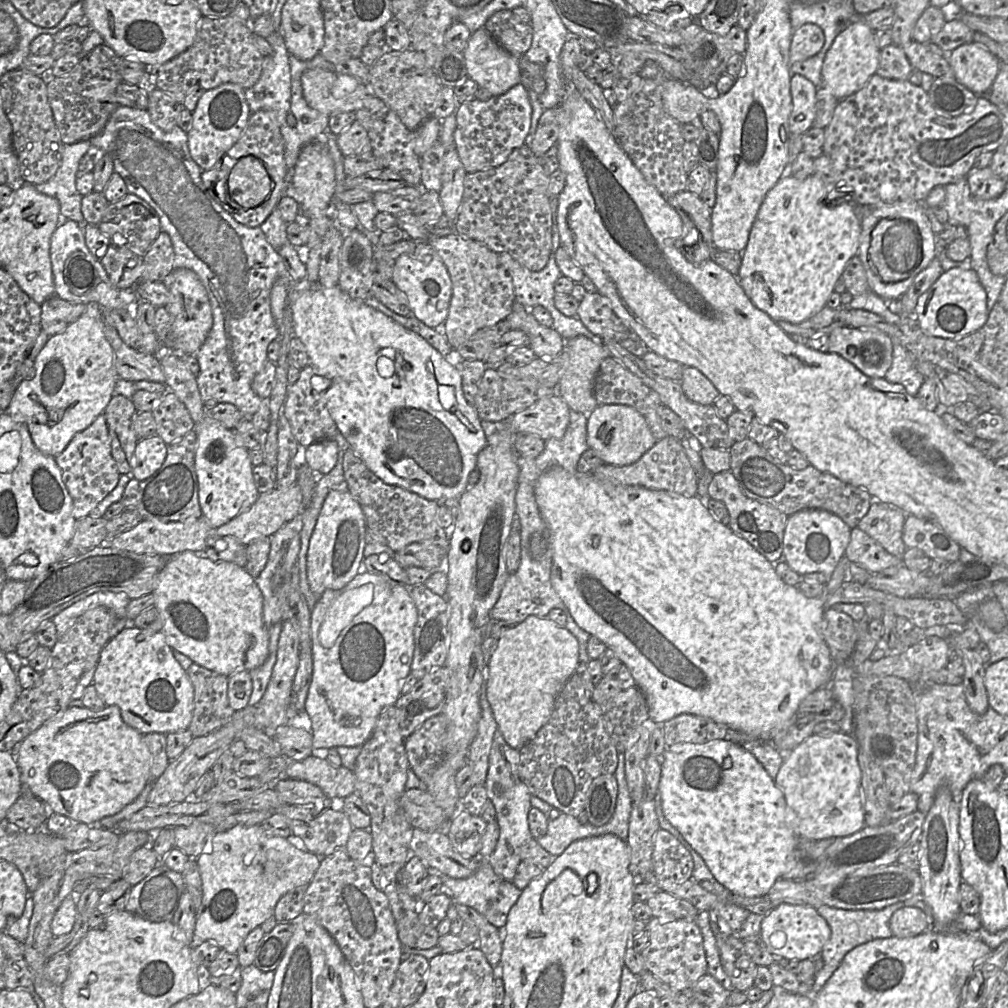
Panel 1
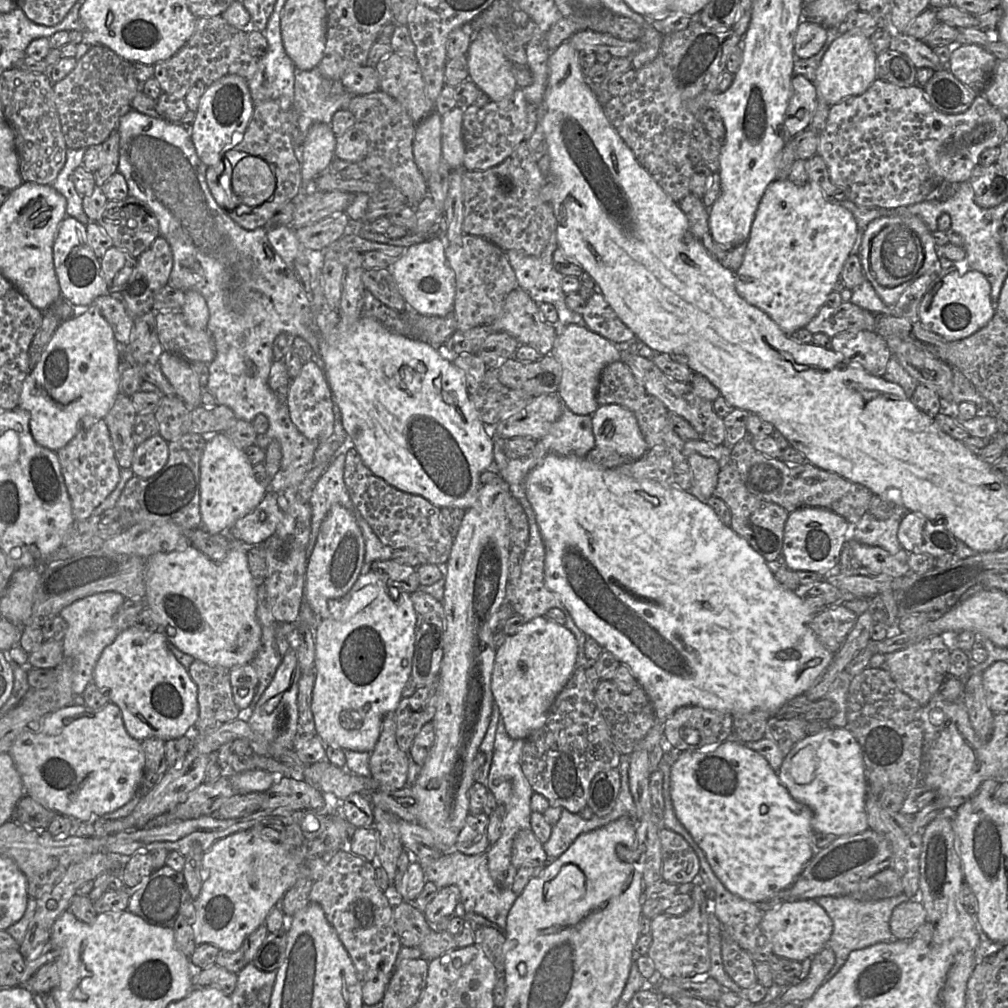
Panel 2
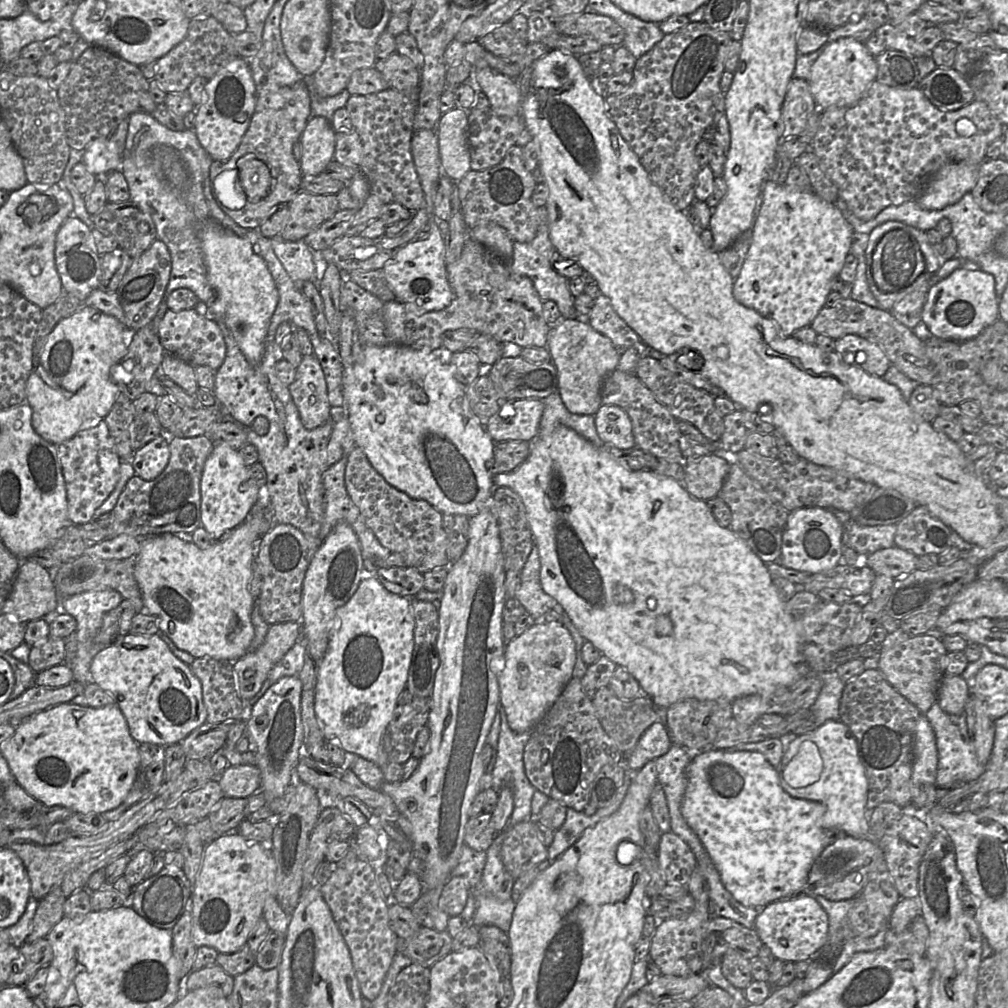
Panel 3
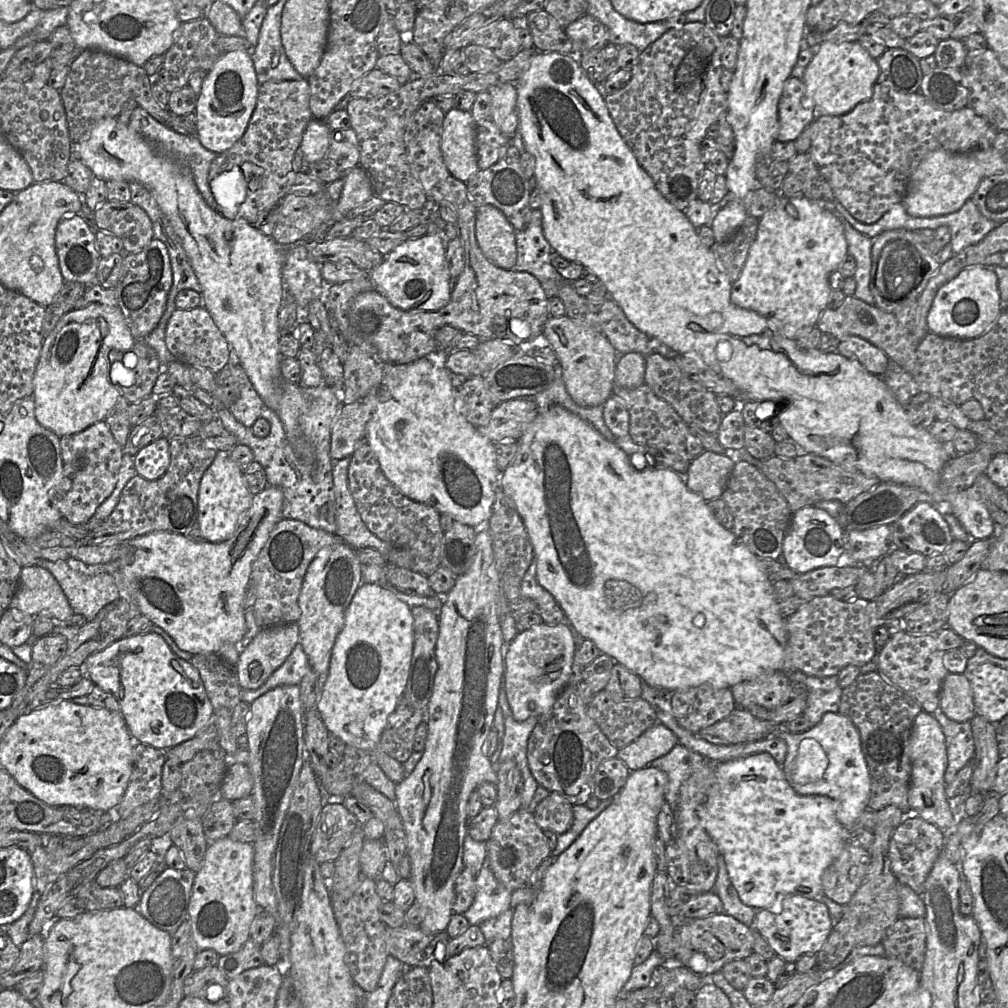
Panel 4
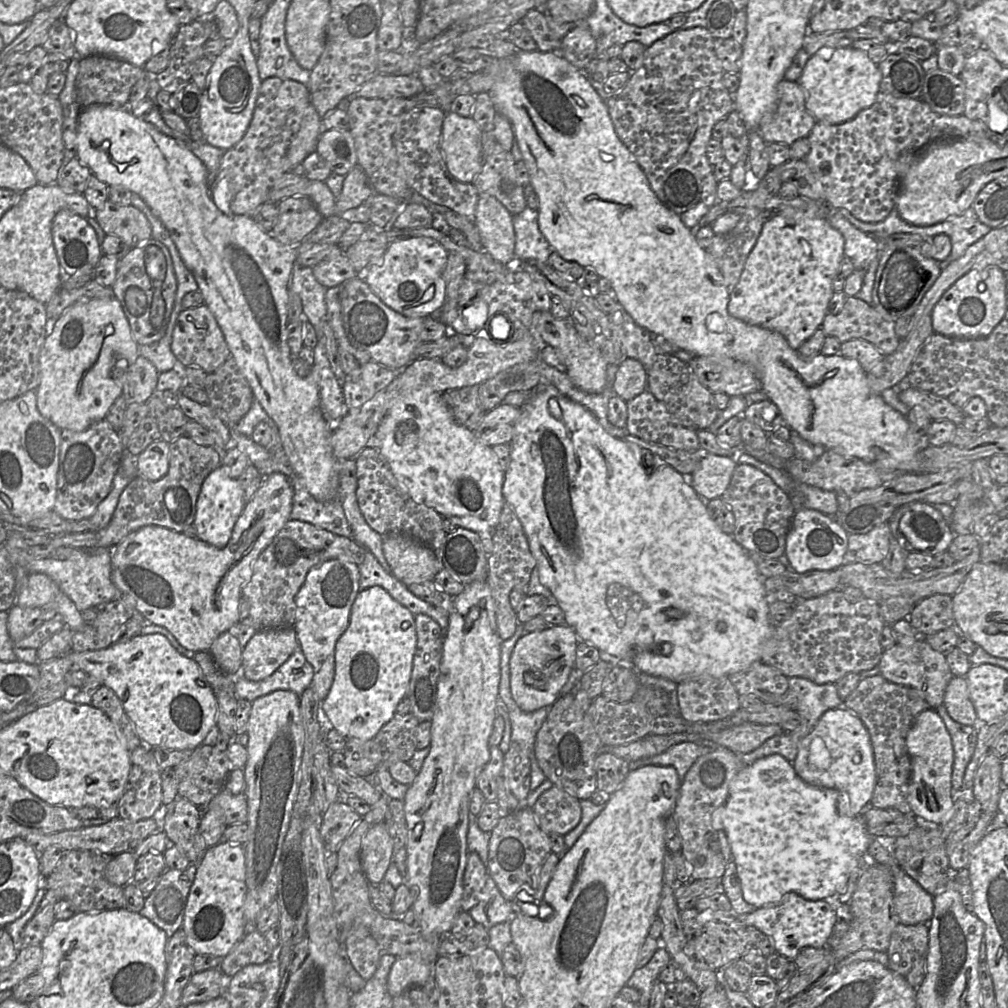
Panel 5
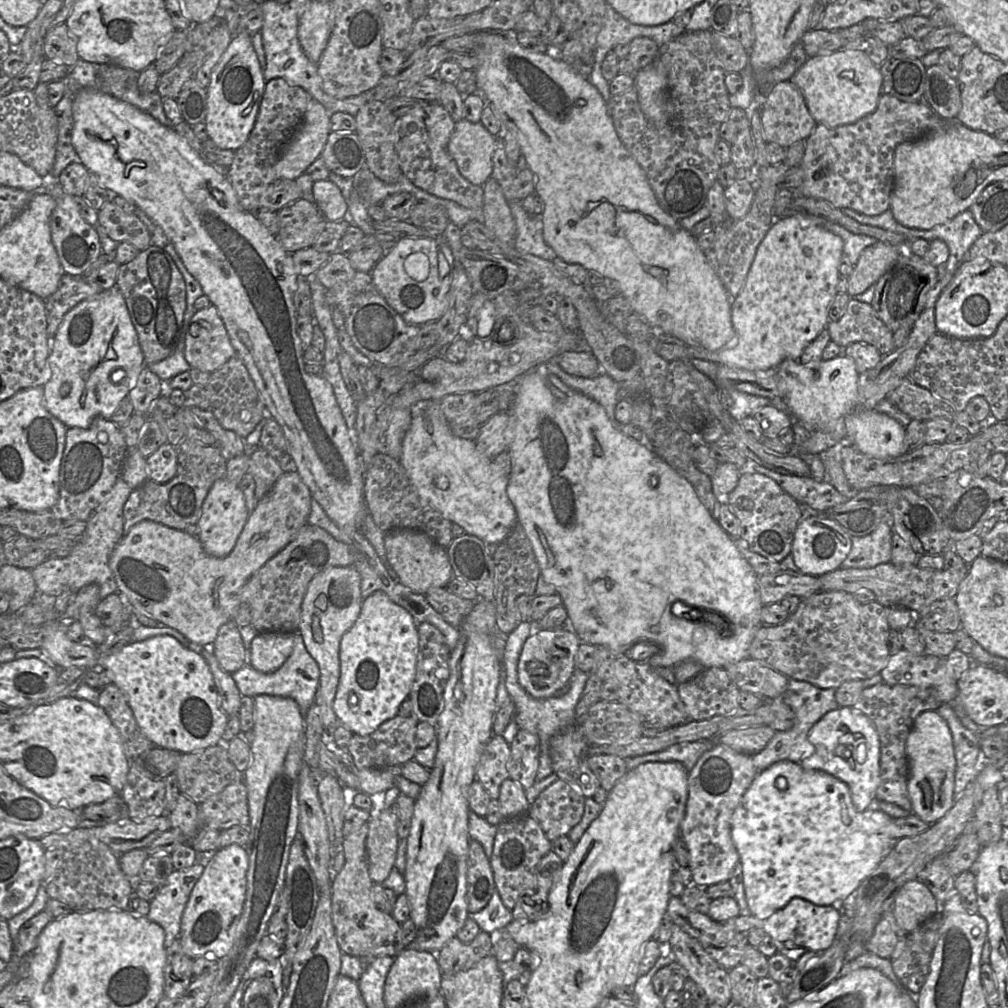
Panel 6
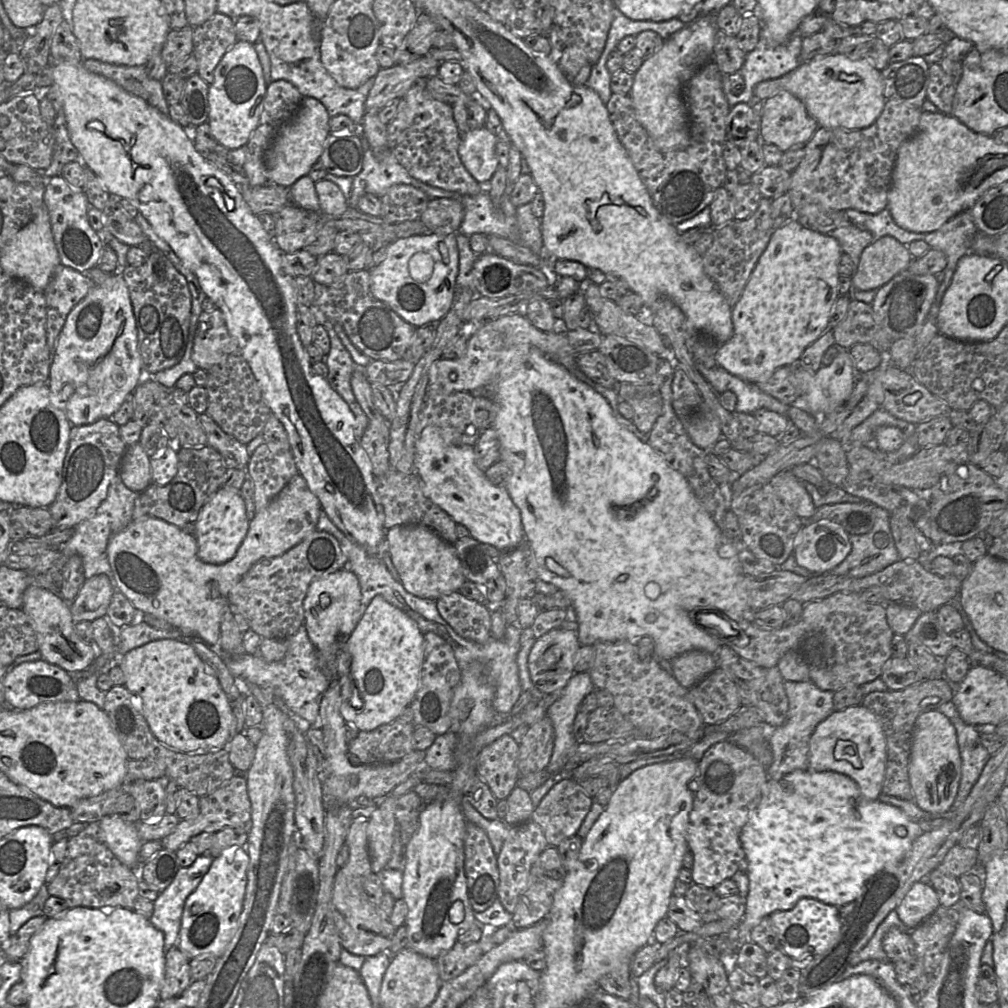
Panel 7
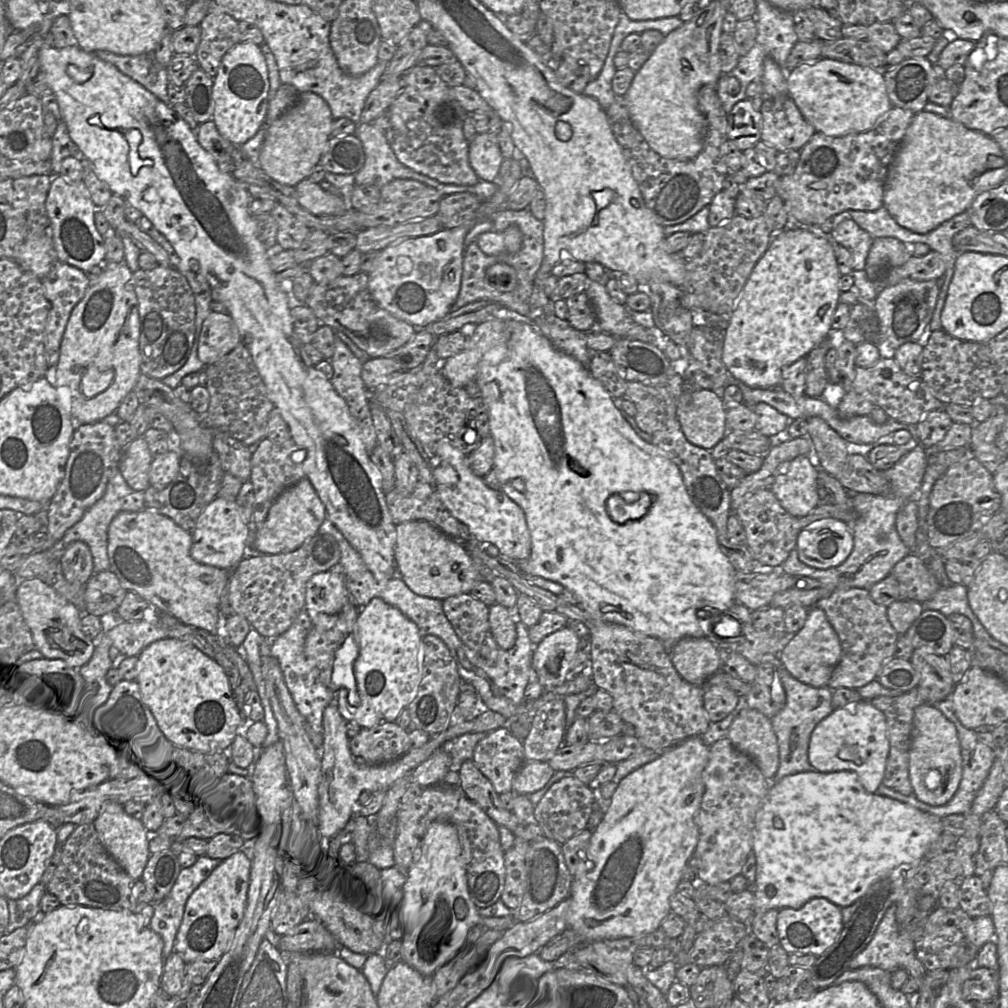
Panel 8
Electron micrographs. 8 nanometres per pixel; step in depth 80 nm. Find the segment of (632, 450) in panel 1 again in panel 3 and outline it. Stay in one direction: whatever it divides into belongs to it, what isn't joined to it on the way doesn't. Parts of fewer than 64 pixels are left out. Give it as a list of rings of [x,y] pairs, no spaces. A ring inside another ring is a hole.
[[[602,404],[594,417],[602,441],[622,450],[636,446],[631,420],[621,407]]]

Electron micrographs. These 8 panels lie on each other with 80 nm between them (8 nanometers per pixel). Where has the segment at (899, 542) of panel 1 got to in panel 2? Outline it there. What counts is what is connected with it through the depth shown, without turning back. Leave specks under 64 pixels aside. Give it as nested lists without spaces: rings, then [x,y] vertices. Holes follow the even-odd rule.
[[[868,511],[854,525],[853,539],[857,542],[884,549],[891,555],[901,549],[897,533],[901,519],[878,520]]]

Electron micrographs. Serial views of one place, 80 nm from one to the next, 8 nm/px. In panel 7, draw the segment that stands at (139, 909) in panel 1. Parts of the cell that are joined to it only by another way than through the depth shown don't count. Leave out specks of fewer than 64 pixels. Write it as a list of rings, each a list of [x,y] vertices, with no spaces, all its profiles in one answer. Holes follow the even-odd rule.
[[[199,855],[190,866],[180,867],[169,886],[154,900],[149,922],[164,934],[164,955],[177,945],[185,901],[199,885],[213,859],[210,855]]]

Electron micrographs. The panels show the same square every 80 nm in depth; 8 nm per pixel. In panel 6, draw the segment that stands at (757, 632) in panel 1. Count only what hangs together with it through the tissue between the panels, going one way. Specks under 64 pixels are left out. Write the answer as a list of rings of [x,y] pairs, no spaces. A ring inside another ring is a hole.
[[[537,366],[534,369],[526,372],[518,379],[517,394],[514,403],[509,410],[509,422],[506,428],[506,439],[507,439],[507,450],[509,451],[511,456],[511,473],[509,475],[509,482],[506,489],[507,496],[516,510],[517,521],[524,528],[524,531],[532,544],[534,554],[540,567],[540,576],[543,577],[545,582],[552,584],[555,587],[557,593],[561,596],[562,605],[565,607],[568,614],[569,627],[570,629],[572,629],[572,631],[574,631],[577,634],[581,642],[592,644],[595,645],[596,647],[604,646],[614,651],[625,651],[625,654],[627,654],[627,652],[630,653],[628,648],[634,650],[634,648],[632,648],[631,646],[634,646],[634,644],[637,644],[639,642],[643,642],[645,644],[642,643],[639,645],[644,647],[650,647],[652,650],[652,653],[646,656],[649,657],[647,663],[652,668],[656,667],[674,668],[674,666],[676,666],[678,663],[687,659],[698,661],[699,663],[702,664],[704,669],[711,667],[723,668],[726,665],[736,663],[743,659],[749,658],[748,656],[750,645],[753,641],[756,631],[762,625],[760,621],[760,612],[763,607],[763,604],[760,600],[760,592],[757,581],[758,576],[754,572],[750,564],[746,561],[746,559],[741,555],[736,545],[735,540],[736,538],[731,538],[719,526],[718,522],[713,519],[709,511],[699,500],[692,485],[685,478],[683,478],[677,472],[675,472],[662,458],[656,455],[654,451],[652,451],[652,449],[642,445],[634,438],[622,434],[616,428],[614,428],[603,406],[601,406],[595,400],[565,385],[557,376],[548,372],[545,366]],[[672,606],[678,606],[676,610],[677,612],[679,612],[679,614],[681,613],[682,616],[684,616],[682,617],[682,619],[672,615],[671,613]],[[723,620],[727,621],[731,626],[731,630],[728,634],[721,634],[721,632],[718,630],[718,624],[723,622]]]

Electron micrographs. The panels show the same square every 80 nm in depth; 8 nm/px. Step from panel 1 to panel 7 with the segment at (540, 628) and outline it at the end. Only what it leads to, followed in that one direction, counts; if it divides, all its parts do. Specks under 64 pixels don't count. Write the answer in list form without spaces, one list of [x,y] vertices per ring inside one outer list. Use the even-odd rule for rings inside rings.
[[[563,628],[537,638],[528,658],[534,686],[543,694],[562,690],[574,674],[574,658],[580,646],[577,632]]]

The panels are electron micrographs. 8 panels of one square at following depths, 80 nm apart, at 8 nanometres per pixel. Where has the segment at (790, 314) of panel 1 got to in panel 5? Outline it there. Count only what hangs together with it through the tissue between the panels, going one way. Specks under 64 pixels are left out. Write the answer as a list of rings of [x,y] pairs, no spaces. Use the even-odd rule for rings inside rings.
[[[793,208],[767,219],[750,252],[739,282],[730,293],[729,314],[745,323],[780,333],[797,351],[814,332],[821,328],[833,290],[833,279],[840,273],[844,254],[844,237],[826,218],[809,217]]]

